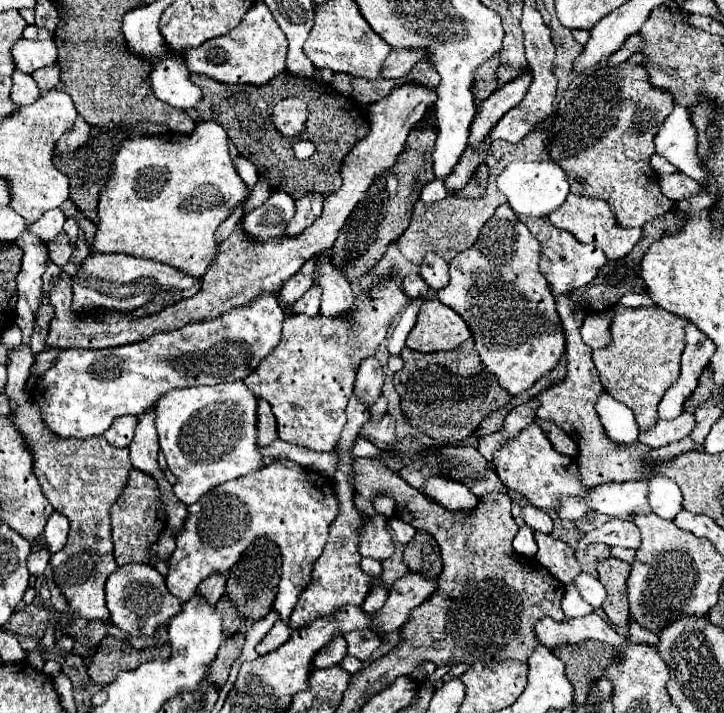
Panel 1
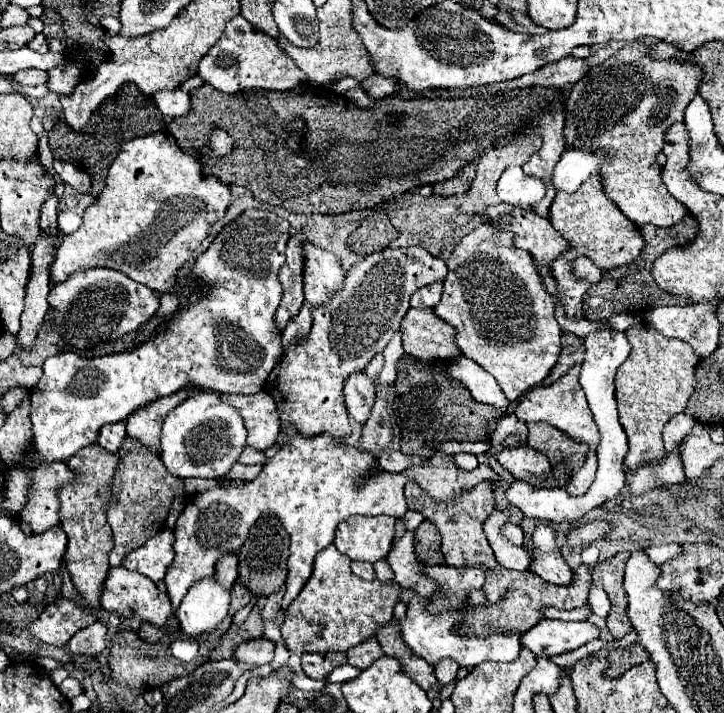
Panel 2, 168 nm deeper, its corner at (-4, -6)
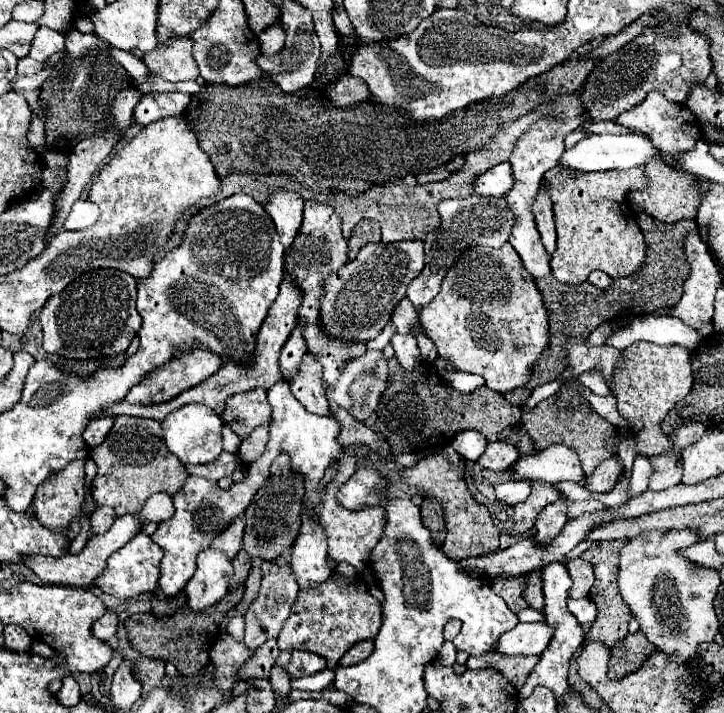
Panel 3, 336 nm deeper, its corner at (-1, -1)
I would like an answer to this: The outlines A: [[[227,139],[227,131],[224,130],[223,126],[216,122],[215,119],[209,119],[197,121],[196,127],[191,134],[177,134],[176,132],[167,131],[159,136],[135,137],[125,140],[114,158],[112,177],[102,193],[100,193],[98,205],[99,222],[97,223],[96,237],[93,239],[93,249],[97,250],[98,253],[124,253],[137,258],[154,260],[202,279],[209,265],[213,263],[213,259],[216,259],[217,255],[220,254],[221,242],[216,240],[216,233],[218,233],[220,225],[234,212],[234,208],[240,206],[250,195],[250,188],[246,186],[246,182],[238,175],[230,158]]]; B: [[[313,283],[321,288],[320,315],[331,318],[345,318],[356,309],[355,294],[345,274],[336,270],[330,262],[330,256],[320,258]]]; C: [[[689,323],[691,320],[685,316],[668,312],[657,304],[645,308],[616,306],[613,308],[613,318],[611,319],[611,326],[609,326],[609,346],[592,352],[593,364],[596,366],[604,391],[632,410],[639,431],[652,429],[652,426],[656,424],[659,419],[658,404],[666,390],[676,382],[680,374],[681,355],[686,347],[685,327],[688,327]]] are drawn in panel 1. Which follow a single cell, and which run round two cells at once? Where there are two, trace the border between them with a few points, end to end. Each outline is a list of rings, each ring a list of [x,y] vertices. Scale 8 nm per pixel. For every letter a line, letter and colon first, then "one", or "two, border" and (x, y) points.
A: one
B: one
C: one

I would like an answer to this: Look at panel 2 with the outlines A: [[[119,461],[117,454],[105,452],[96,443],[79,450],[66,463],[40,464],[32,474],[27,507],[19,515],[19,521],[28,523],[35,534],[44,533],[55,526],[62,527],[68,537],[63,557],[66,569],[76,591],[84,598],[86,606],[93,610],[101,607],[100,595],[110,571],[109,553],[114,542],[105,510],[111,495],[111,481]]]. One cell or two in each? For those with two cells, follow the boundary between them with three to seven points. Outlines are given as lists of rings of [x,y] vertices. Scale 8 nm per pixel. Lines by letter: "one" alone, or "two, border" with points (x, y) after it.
A: two, border (66, 463), (75, 473), (75, 478), (57, 493), (61, 525)

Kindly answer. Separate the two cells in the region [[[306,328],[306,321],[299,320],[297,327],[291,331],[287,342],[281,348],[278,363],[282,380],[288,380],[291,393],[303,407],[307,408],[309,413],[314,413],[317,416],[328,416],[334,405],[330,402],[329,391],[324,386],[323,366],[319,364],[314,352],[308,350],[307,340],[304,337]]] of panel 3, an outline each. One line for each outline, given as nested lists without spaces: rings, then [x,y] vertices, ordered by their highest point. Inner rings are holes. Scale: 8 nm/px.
[[[299,320],[297,327],[291,331],[287,342],[281,348],[278,363],[281,369],[282,380],[289,380],[297,374],[302,357],[308,351],[307,340],[304,337],[306,328],[306,321]]]
[[[307,351],[299,364],[297,374],[288,380],[295,399],[307,408],[309,413],[328,416],[333,403],[328,398],[329,391],[324,386],[323,366],[319,364],[314,352]]]

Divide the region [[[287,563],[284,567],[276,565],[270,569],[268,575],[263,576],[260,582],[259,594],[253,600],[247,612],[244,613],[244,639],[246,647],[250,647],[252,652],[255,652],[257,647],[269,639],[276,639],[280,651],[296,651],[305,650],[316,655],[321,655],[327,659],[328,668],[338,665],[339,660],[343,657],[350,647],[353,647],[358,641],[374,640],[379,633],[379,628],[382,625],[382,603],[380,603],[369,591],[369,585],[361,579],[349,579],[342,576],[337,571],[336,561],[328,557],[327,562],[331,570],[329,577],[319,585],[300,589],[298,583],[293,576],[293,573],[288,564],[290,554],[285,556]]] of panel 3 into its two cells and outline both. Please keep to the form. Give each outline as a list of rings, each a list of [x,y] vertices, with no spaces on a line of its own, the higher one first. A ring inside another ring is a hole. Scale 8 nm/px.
[[[287,553],[284,558],[283,563],[287,563],[287,565],[284,567],[275,565],[270,569],[268,575],[262,577],[257,598],[253,600],[247,612],[244,613],[243,642],[246,647],[250,647],[252,652],[255,652],[255,649],[261,646],[262,643],[269,641],[269,639],[276,639],[279,636],[283,623],[286,617],[290,615],[293,603],[299,594],[300,588],[293,576],[290,564],[288,564],[290,554]]]
[[[328,557],[327,562],[331,570],[329,577],[319,585],[300,589],[290,615],[286,617],[283,627],[277,637],[277,643],[280,651],[305,650],[316,655],[321,655],[327,659],[328,668],[338,665],[339,660],[343,657],[350,647],[353,647],[358,641],[374,640],[379,633],[382,625],[382,603],[380,603],[369,591],[369,585],[361,579],[349,579],[342,576],[337,571],[336,561]]]

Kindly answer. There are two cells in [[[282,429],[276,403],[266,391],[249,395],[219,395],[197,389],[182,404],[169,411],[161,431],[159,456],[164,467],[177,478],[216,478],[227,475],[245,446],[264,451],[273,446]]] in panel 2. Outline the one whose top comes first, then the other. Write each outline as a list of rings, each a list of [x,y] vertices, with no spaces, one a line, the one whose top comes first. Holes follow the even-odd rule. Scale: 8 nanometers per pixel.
[[[197,389],[169,411],[161,431],[159,456],[177,478],[216,478],[227,475],[247,446],[247,431],[240,413],[224,403],[219,393]]]
[[[268,392],[220,398],[240,413],[247,431],[247,446],[264,451],[274,445],[282,425],[276,403]]]

